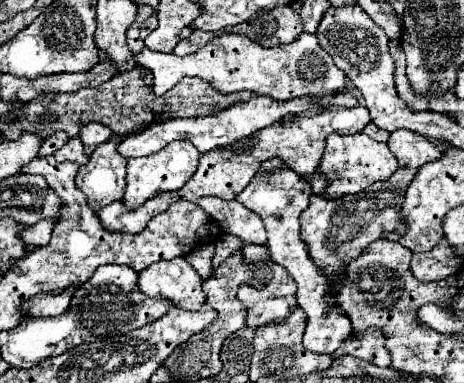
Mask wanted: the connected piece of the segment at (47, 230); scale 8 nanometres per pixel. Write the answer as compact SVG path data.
M40 221L38 225L32 225L32 227L20 227L18 237L22 237L22 241L30 247L40 247L50 241L52 227L54 227L54 221Z

